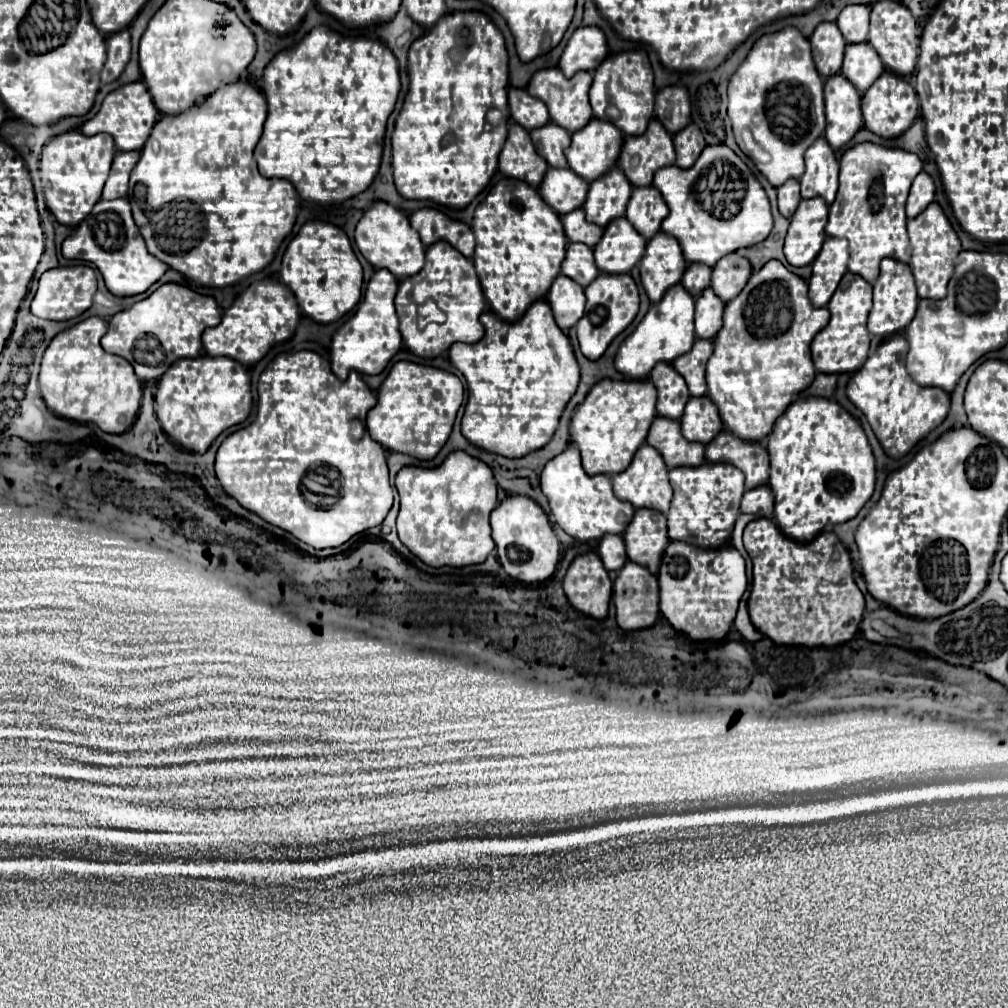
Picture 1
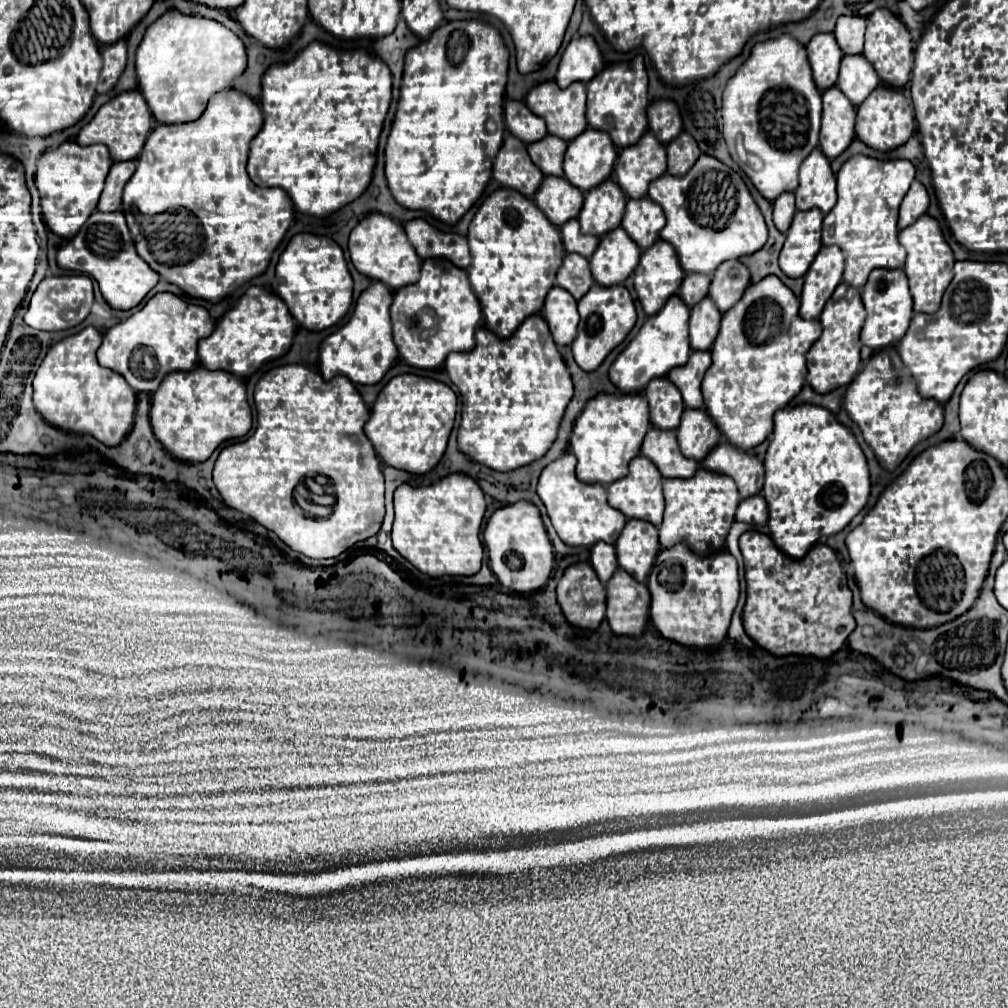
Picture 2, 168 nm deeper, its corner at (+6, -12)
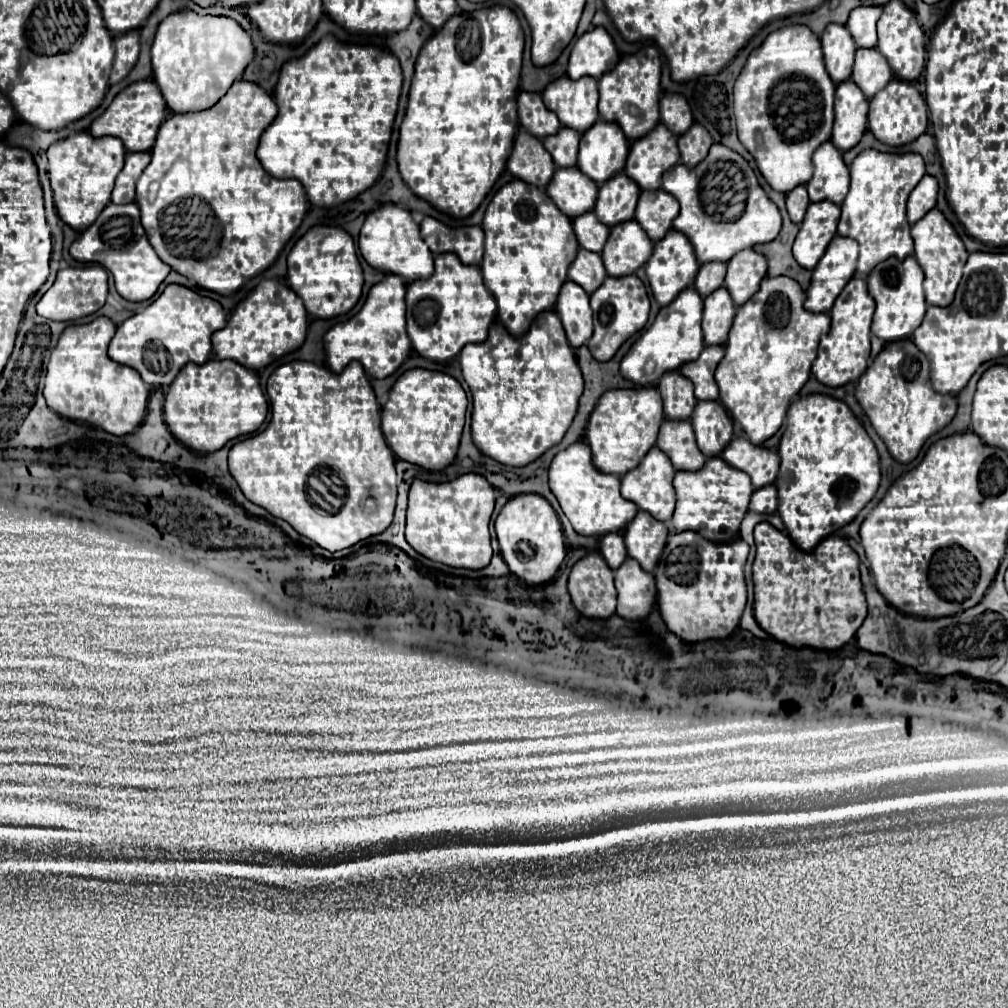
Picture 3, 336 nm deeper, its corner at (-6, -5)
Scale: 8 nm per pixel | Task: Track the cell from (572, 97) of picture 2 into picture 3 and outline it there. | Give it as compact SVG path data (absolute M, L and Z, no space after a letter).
M564 75L546 85L542 99L546 107L558 115L564 127L578 133L590 129L598 119L598 81L594 77L572 81Z

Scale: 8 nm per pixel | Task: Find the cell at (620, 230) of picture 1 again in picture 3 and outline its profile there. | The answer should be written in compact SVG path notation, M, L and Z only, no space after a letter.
M632 219L610 229L610 237L602 251L604 267L610 277L632 275L650 259L654 243L648 239L646 231Z

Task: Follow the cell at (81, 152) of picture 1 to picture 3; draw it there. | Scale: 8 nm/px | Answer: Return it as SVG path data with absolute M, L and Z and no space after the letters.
M88 131L74 133L62 141L56 141L54 145L50 145L46 170L53 191L54 207L62 223L62 231L65 224L72 227L74 231L84 231L86 227L90 227L90 223L94 223L94 219L100 215L100 211L110 203L114 179L124 167L124 155L126 155L126 149L120 139L114 139L114 137L96 139Z

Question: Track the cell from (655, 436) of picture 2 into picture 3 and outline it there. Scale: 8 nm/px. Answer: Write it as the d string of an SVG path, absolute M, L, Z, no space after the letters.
M666 419L660 427L656 445L670 457L674 469L678 471L698 471L706 463L706 457L700 453L688 421Z

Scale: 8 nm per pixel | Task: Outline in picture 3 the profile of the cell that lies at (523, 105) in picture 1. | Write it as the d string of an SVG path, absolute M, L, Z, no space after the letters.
M522 91L518 95L518 119L526 131L540 139L546 135L554 135L554 131L560 129L558 117L550 109L546 109L540 93Z

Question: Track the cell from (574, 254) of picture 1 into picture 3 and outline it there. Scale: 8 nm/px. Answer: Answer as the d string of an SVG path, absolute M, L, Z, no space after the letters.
M580 249L568 269L568 277L574 283L578 283L586 293L594 293L606 279L606 269L604 269L602 257L598 253Z

